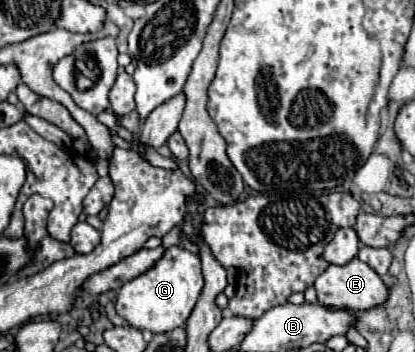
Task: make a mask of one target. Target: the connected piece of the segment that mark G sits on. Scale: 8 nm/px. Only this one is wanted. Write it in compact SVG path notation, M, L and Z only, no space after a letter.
M181 247L165 249L163 257L155 261L151 269L139 277L127 281L117 295L117 313L135 329L147 329L151 333L167 333L187 321L197 297L203 289L201 259Z

